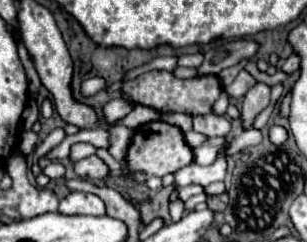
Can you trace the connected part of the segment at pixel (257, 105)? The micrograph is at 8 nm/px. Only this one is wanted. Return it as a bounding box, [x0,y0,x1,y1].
[242,82,270,128]

